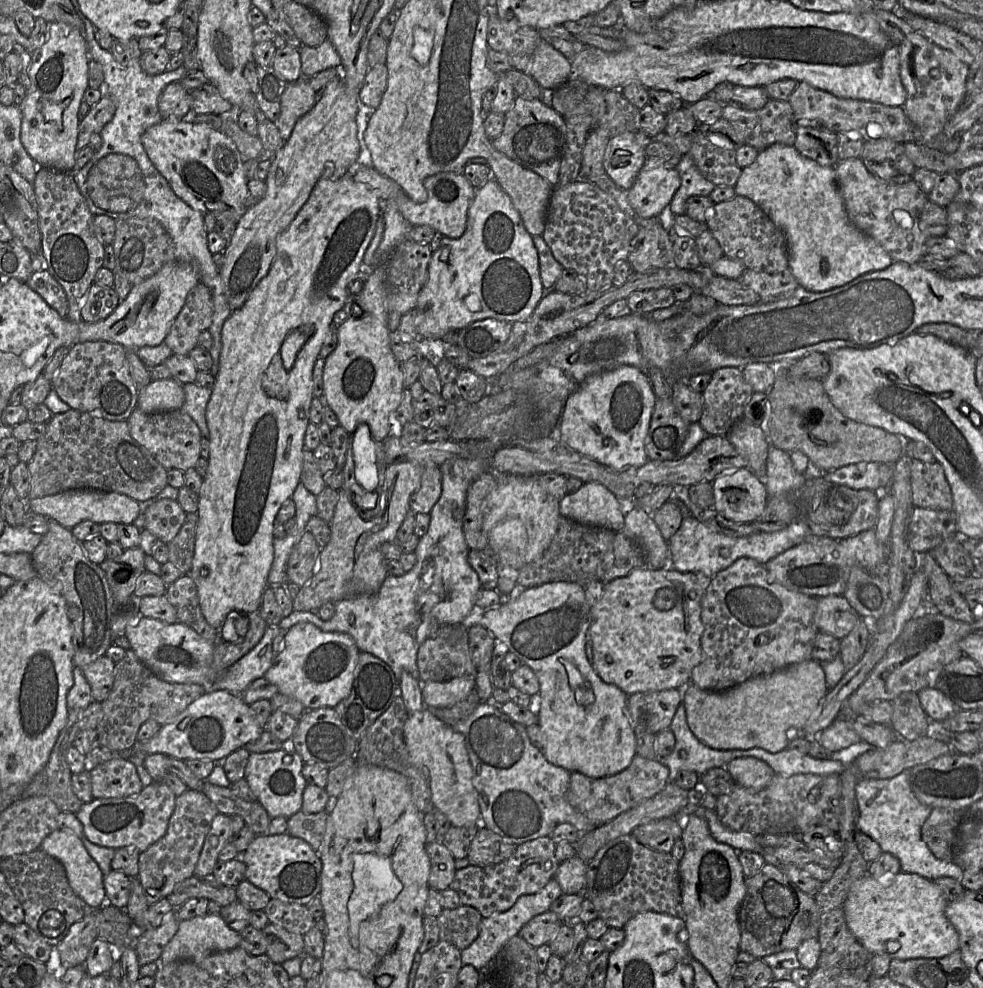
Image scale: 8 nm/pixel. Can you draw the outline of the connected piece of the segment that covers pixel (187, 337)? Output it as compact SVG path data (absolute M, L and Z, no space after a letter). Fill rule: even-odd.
M199 282L188 292L164 344L174 355L188 355L197 346L201 332L209 329L213 314L212 292L205 284Z

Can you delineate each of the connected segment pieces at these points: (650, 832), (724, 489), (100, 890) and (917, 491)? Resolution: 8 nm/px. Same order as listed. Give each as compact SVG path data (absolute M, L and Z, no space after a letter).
M664 818L637 826L631 835L640 844L652 850L669 853L675 842L681 839L682 831L682 821L675 818Z
M748 468L719 475L712 481L713 509L728 520L751 524L764 512L768 492L764 479Z
M55 830L40 849L63 864L71 888L89 906L100 909L106 904L104 875L78 836Z
M912 460L910 485L914 507L953 510L951 488L940 463Z

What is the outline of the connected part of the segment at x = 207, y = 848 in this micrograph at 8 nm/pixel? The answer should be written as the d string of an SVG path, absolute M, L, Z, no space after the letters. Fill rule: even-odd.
M218 813L211 824L195 867L194 876L200 879L212 875L215 866L219 863L219 854L229 843L232 832L230 819L223 813Z

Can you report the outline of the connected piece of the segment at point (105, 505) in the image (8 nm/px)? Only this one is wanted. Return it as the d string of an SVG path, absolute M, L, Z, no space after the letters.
M92 489L67 490L55 495L30 498L26 502L28 510L57 521L65 528L72 529L82 521L98 524L133 524L139 515L138 501L117 492L97 491Z

